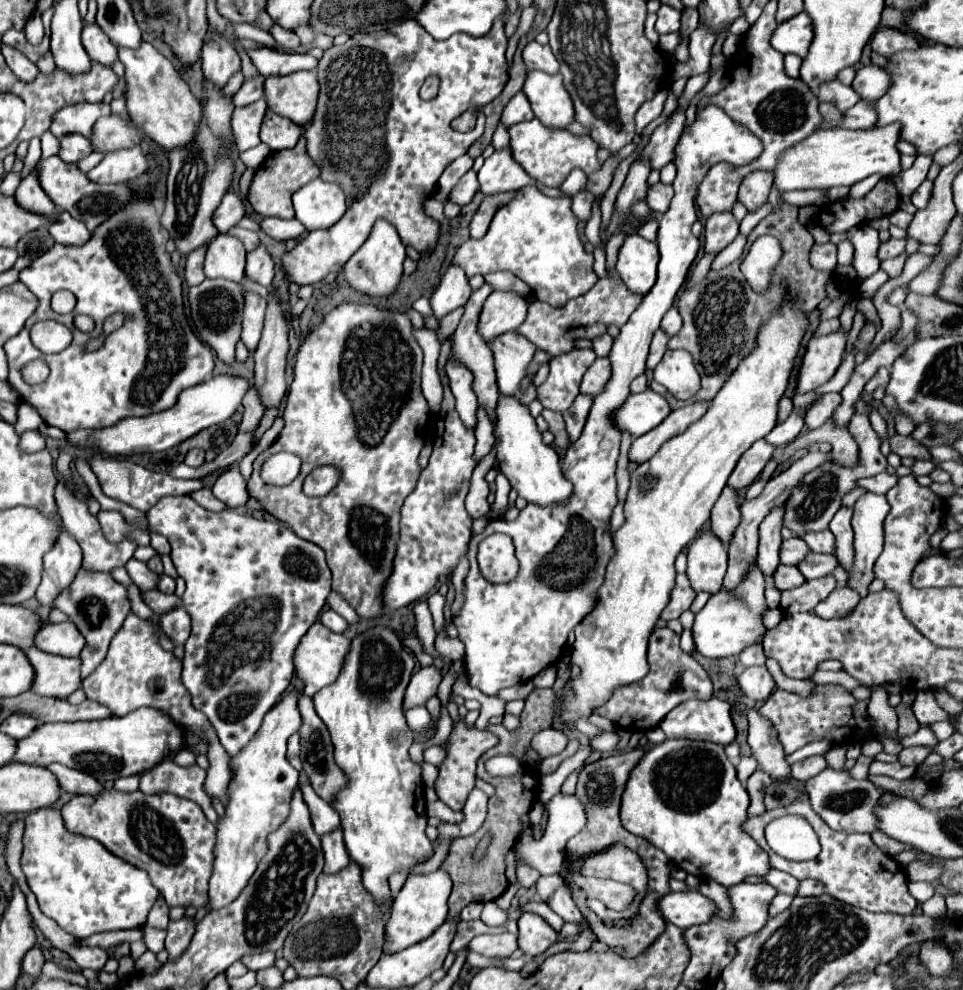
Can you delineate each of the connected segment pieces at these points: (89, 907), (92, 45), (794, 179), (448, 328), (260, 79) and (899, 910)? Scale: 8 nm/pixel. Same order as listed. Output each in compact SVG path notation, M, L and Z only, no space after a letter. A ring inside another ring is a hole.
M40 808L26 816L24 830L24 852L22 852L22 870L28 878L30 890L36 894L40 910L58 922L62 930L70 932L110 932L110 930L132 930L146 924L146 916L154 902L158 900L158 890L152 886L148 874L142 868L136 868L122 858L108 852L100 842L92 838L76 836L64 826L62 814L58 808Z
M84 22L82 42L84 42L84 48L92 60L104 62L104 66L112 66L112 62L116 60L116 46L102 32L102 28L96 26L96 22L92 22L92 24Z
M888 124L870 130L816 130L802 142L784 150L772 172L772 186L778 192L788 190L828 190L832 186L852 186L872 174L894 176L900 172L900 154L896 150L900 126Z
M464 308L454 310L452 314L448 314L446 318L442 318L442 320L440 320L440 330L438 330L438 338L440 338L440 340L448 338L446 334L454 334L454 330L456 330L456 326L458 326L458 322L460 322L462 314L464 314Z
M256 74L256 78L246 78L242 88L234 94L234 104L236 106L246 106L250 102L256 102L264 96L264 76Z
M800 794L790 806L774 808L774 810L768 810L768 812L756 816L756 818L748 818L742 824L742 830L748 836L752 836L762 850L768 852L772 868L788 872L798 880L814 878L814 880L824 884L826 894L830 894L836 900L840 898L840 902L864 908L868 912L890 912L890 914L912 914L918 906L918 904L914 904L914 898L908 892L908 876L906 876L904 868L900 868L900 864L892 856L884 854L872 842L870 834L846 834L846 832L832 830L820 816L816 816L816 812L812 810L806 794ZM784 814L800 814L806 820L810 820L810 824L816 830L816 834L820 836L820 844L822 844L822 852L818 854L818 858L806 860L806 862L792 862L792 860L786 860L786 858L778 856L768 846L768 842L764 838L766 822L772 822L774 818L780 818Z

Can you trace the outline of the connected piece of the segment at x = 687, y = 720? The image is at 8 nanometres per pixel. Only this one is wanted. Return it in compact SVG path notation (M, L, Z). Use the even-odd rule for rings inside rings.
M720 698L688 700L660 724L666 738L706 740L716 744L730 744L736 738L736 728L730 718L730 704Z

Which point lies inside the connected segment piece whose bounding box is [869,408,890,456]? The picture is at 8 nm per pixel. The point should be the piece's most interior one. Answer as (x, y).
(878, 422)

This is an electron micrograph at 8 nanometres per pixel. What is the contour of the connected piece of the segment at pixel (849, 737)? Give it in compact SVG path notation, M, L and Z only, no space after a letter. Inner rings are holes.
M822 684L816 686L810 696L798 696L776 688L758 712L772 722L784 752L790 754L816 740L828 740L832 746L864 744L864 738L873 732L872 720L867 713L868 703L868 699L856 700L852 692L840 684Z

